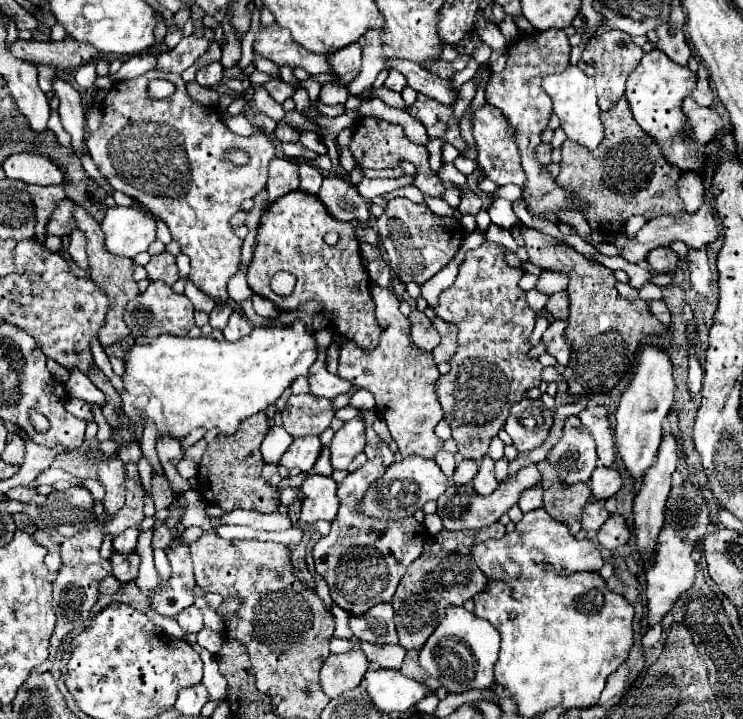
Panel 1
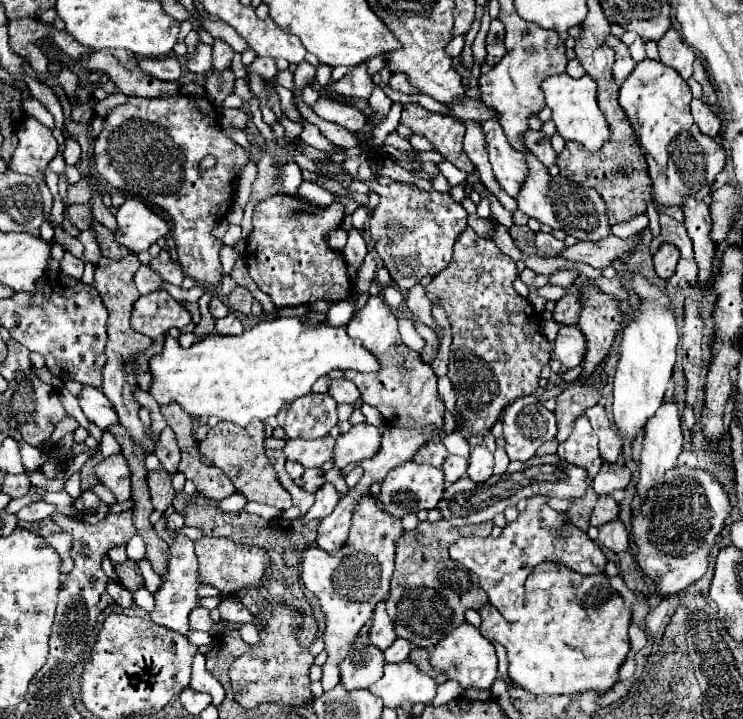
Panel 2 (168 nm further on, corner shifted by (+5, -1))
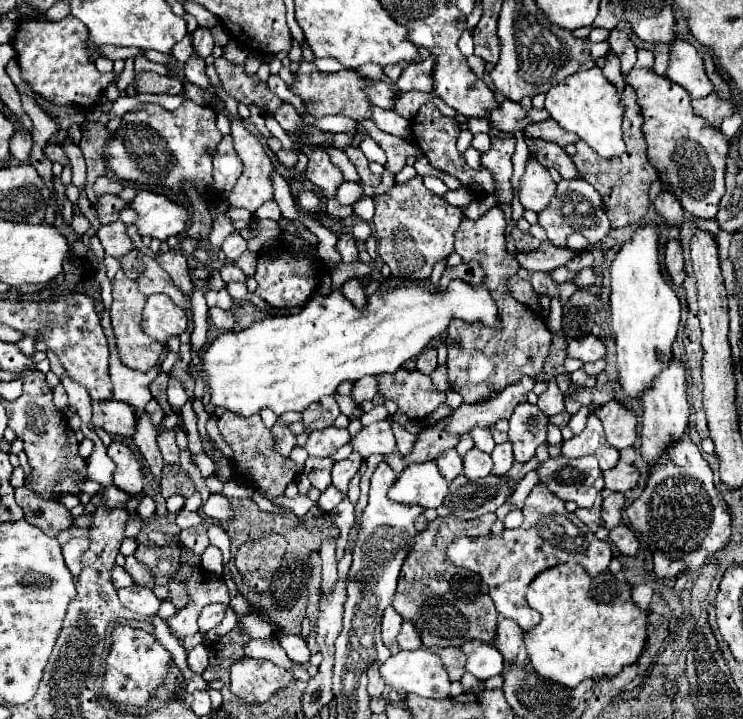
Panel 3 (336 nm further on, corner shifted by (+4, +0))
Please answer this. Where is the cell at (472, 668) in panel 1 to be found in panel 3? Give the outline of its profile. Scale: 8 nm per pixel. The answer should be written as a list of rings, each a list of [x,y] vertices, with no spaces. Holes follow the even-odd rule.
[[[472,639],[466,641],[460,649],[466,653],[466,671],[478,677],[480,681],[502,673],[502,655],[490,643]]]

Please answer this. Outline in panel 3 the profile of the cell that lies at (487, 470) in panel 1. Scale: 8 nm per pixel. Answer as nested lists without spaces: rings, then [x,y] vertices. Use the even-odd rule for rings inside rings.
[[[472,447],[466,455],[464,455],[464,469],[462,475],[466,475],[470,481],[474,479],[484,479],[488,477],[492,471],[492,457],[488,453],[482,453],[480,449]]]

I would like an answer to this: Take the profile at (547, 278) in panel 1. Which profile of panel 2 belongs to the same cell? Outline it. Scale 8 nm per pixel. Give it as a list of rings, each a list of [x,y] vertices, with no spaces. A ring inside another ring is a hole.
[[[555,270],[555,272],[549,276],[549,284],[569,288],[577,276],[579,276],[577,270]]]

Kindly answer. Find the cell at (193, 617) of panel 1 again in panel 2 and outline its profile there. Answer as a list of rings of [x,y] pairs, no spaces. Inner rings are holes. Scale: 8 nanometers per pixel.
[[[203,606],[193,610],[191,616],[189,616],[189,624],[191,624],[191,630],[211,630],[213,620],[211,620],[209,610],[203,608]]]

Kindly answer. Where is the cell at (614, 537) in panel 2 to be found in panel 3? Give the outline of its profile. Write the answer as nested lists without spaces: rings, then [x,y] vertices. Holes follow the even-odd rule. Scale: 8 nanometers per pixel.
[[[618,525],[618,527],[610,529],[608,541],[612,545],[616,545],[618,551],[624,553],[624,555],[636,555],[638,549],[640,549],[640,543],[638,543],[634,531],[630,527],[626,527],[626,525]]]

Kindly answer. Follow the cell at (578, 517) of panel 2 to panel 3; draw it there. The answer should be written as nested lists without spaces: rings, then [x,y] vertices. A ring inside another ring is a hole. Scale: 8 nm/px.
[[[598,497],[590,509],[576,509],[576,517],[584,525],[588,525],[590,531],[596,531],[600,527],[600,505],[602,505],[602,497]]]

